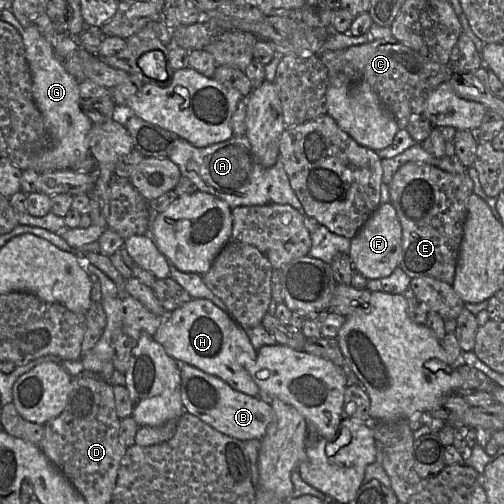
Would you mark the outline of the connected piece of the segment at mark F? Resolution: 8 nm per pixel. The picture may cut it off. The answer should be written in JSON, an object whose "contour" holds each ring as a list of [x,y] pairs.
{"contour":[[[381,204],[351,239],[349,256],[354,268],[367,279],[385,278],[399,267],[401,242],[402,226],[394,206]]]}

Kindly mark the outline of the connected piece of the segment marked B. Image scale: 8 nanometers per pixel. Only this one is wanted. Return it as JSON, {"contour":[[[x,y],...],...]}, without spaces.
{"contour":[[[178,363],[178,365],[181,399],[186,413],[198,417],[222,434],[241,441],[263,438],[274,418],[273,409],[268,402],[234,390],[222,379],[189,364]]]}

